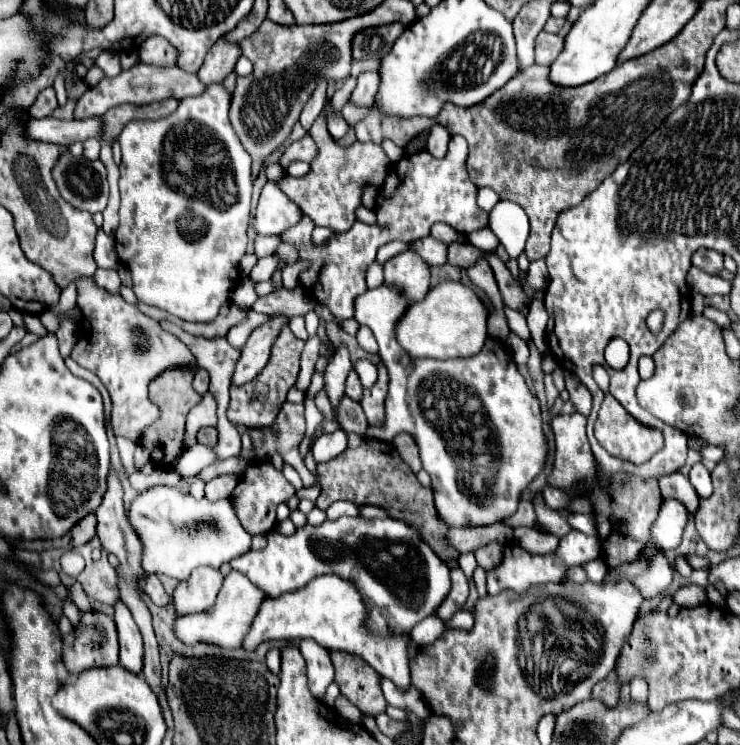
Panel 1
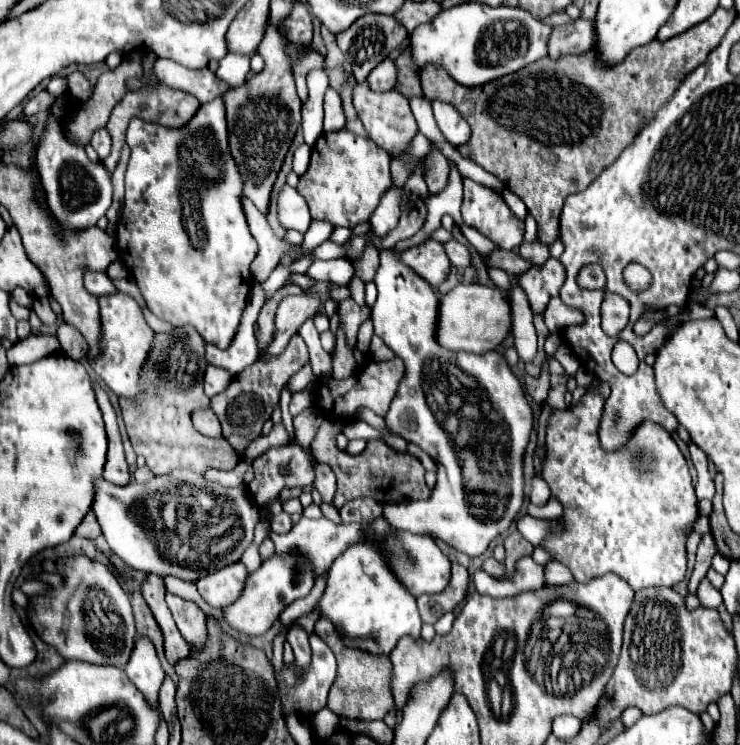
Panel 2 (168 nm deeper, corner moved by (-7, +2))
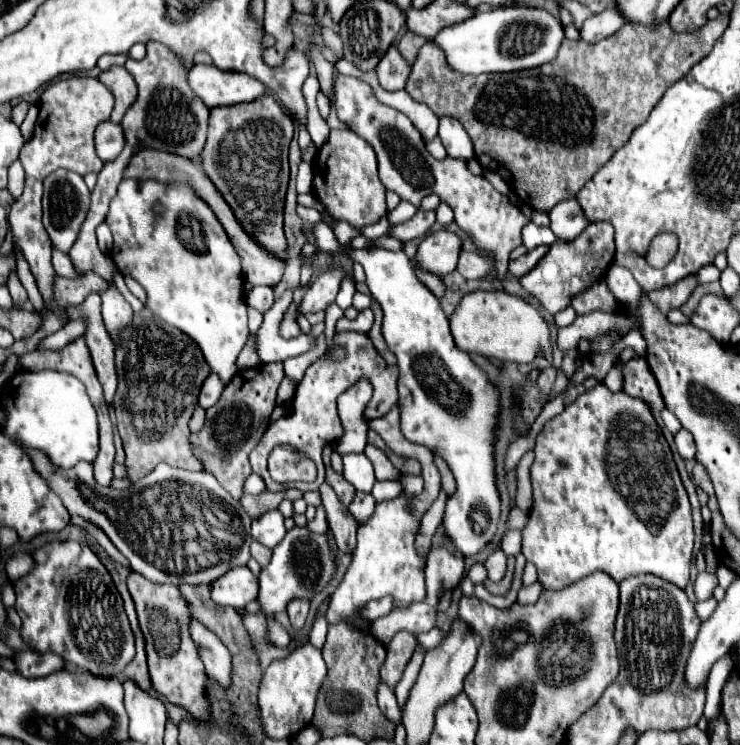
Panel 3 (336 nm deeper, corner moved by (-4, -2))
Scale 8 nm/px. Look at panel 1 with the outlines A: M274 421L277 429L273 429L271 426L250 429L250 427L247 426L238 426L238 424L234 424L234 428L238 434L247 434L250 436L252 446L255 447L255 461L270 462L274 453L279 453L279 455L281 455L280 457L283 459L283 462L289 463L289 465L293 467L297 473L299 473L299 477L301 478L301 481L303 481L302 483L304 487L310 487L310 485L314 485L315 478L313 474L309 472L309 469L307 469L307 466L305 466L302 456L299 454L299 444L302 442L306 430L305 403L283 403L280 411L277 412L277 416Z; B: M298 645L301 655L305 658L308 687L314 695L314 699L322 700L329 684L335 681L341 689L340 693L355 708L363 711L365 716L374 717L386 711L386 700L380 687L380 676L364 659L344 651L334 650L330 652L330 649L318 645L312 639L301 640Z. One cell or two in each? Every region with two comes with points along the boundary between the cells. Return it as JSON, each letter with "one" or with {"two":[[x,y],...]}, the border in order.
{"A":"one","B":{"two":[[330,652],[334,667],[334,680]]}}

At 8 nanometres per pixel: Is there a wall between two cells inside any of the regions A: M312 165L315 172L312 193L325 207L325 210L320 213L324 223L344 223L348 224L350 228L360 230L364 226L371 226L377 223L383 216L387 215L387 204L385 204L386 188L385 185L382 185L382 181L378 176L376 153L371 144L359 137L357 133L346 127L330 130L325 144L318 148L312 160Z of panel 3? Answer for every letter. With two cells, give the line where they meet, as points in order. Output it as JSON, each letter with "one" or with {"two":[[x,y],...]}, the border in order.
{"A":"one"}

